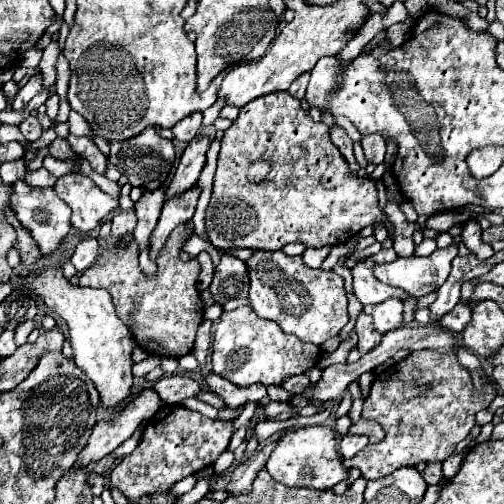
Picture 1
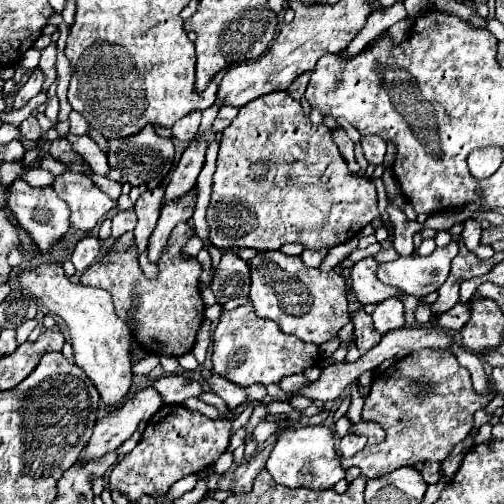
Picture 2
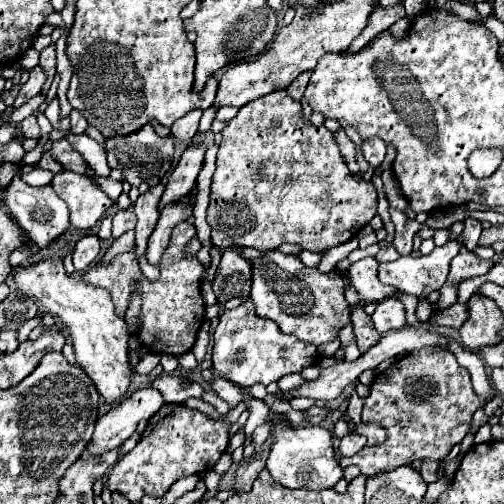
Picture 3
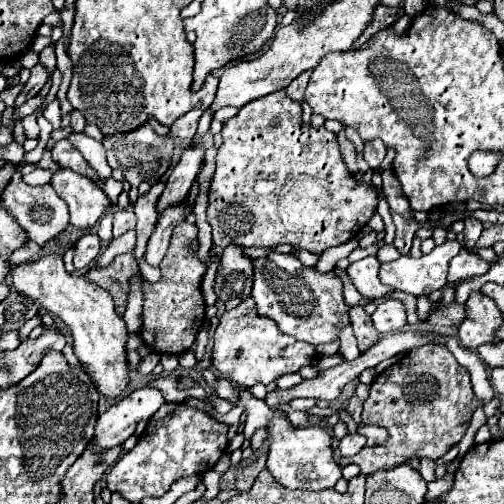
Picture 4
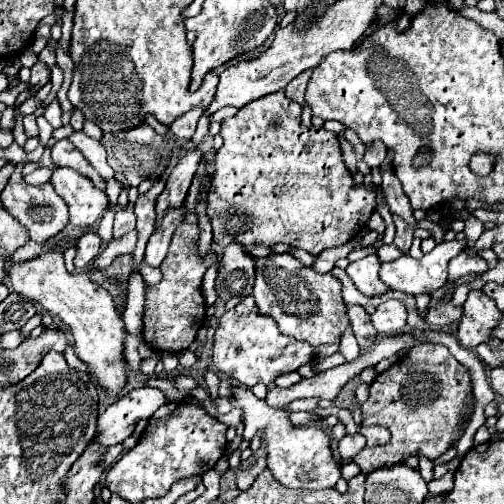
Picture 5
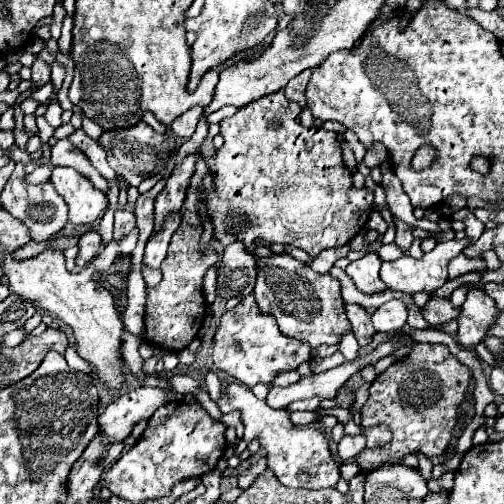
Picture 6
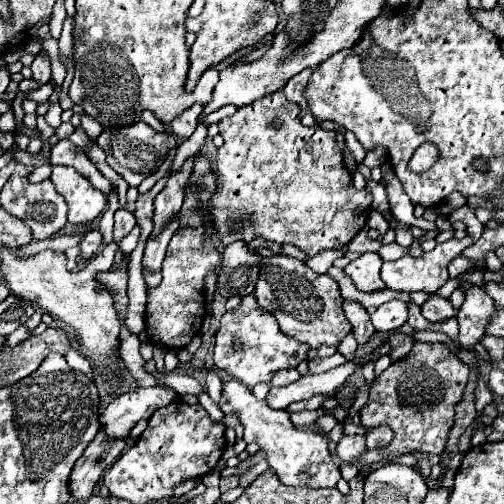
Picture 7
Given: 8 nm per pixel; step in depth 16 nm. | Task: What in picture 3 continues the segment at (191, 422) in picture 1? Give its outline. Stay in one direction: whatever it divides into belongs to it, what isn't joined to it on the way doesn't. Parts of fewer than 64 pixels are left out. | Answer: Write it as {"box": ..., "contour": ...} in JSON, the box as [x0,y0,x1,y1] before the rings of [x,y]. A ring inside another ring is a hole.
{"box":[108,404,230,502],"contour":[[[164,404],[148,422],[138,446],[116,462],[116,466],[112,468],[112,472],[108,476],[108,488],[112,492],[114,490],[120,492],[130,502],[140,502],[142,496],[164,496],[176,480],[190,476],[190,474],[200,474],[200,472],[210,470],[216,464],[216,460],[220,458],[220,454],[226,452],[226,446],[230,440],[228,434],[230,434],[230,422],[212,420],[198,410],[190,410],[184,404]]]}

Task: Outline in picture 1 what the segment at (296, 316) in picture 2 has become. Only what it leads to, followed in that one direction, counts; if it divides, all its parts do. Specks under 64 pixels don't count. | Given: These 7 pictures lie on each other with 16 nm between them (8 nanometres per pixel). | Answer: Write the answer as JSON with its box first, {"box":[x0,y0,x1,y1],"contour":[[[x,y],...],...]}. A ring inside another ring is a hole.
{"box":[246,250,348,344],"contour":[[[256,250],[248,260],[246,260],[248,276],[250,276],[250,304],[254,312],[260,318],[274,320],[284,332],[296,334],[304,342],[312,344],[322,344],[328,338],[334,338],[340,334],[340,330],[348,324],[348,312],[346,312],[346,292],[344,292],[344,280],[336,276],[334,272],[324,272],[324,270],[312,270],[302,262],[302,256],[286,256],[284,252],[266,252],[266,250]]]}

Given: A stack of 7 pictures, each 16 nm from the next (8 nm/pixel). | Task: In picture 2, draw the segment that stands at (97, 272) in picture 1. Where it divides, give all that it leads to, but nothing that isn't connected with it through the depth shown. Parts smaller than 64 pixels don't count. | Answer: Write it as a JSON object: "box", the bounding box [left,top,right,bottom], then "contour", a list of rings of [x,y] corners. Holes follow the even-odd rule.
{"box":[80,224,204,356],"contour":[[[178,224],[174,232],[170,234],[170,240],[166,244],[166,250],[162,252],[158,260],[158,278],[146,278],[142,274],[138,262],[137,246],[132,244],[132,248],[110,254],[112,246],[106,248],[98,260],[82,272],[80,282],[94,286],[94,288],[104,288],[112,294],[116,314],[130,324],[128,312],[132,300],[138,300],[136,314],[132,316],[132,334],[138,340],[138,344],[148,352],[148,354],[158,354],[158,356],[182,356],[192,350],[196,330],[204,320],[204,302],[200,298],[198,290],[198,278],[202,272],[202,266],[196,258],[182,260],[182,248],[186,240],[194,234],[194,230],[188,228],[188,224]]]}

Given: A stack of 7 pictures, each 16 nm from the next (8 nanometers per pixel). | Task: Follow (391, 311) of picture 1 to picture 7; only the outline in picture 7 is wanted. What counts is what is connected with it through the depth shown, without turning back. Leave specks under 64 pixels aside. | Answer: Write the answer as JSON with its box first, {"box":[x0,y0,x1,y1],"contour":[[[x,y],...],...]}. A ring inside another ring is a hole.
{"box":[372,300,408,334],"contour":[[[390,300],[374,312],[372,322],[378,332],[392,334],[394,330],[406,324],[406,316],[408,316],[408,304],[402,300]]]}

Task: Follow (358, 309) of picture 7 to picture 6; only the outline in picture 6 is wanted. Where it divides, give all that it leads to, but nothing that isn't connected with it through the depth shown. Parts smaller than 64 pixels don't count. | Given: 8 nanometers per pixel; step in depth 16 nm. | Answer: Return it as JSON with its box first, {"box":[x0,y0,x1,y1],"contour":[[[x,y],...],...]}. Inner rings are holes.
{"box":[346,304,376,348],"contour":[[[346,304],[346,314],[348,314],[348,320],[352,324],[352,332],[360,344],[360,348],[366,348],[376,334],[376,330],[370,322],[370,314],[358,304]]]}

